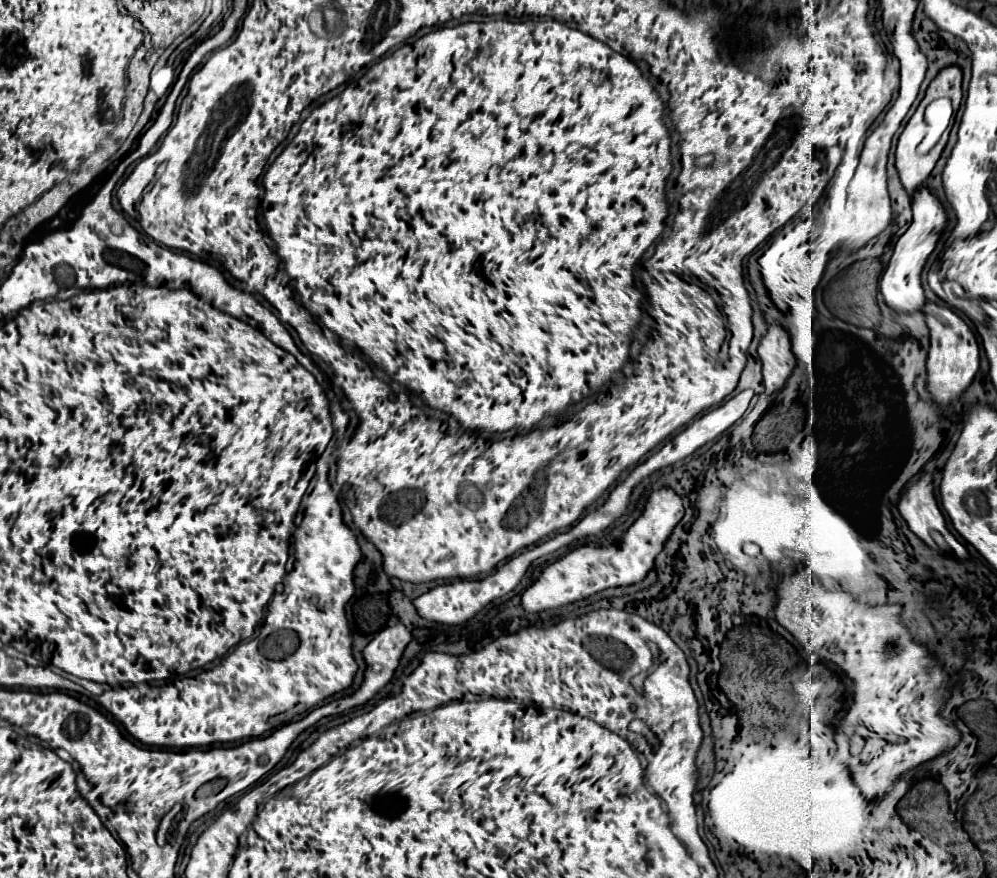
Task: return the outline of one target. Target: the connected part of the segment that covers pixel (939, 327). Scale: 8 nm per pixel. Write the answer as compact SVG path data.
M927 300L921 312L925 314L925 320L931 332L931 348L929 348L929 358L927 358L927 390L935 402L947 406L967 390L973 376L977 374L979 344L971 326L949 306L939 306Z

